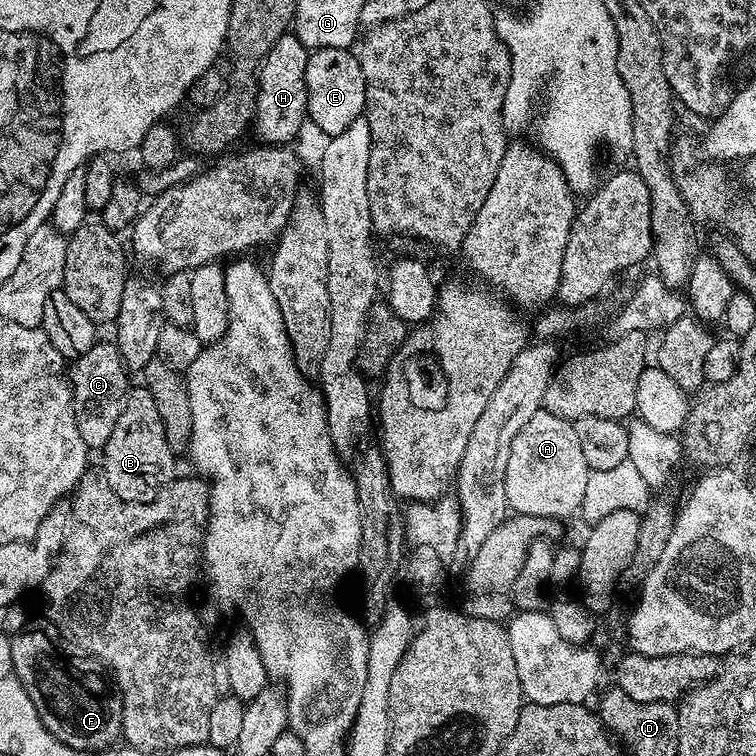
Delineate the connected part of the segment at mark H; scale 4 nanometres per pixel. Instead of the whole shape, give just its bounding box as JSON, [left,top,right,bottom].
[254,34,310,146]

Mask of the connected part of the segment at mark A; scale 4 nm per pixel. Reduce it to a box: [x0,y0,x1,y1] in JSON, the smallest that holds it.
[506,409,591,520]

